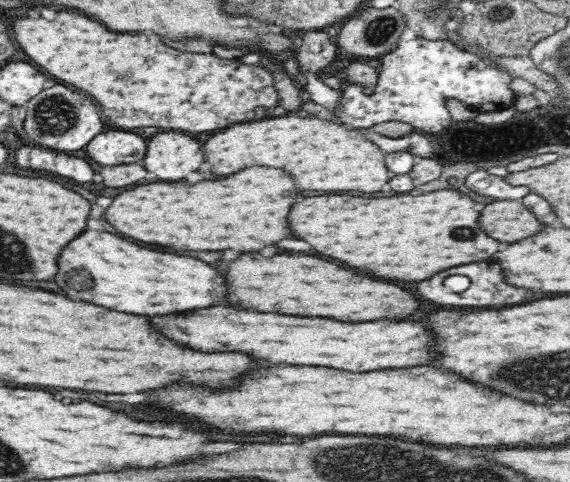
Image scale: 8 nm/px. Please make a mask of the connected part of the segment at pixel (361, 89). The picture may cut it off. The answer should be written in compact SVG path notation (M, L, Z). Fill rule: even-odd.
M408 33L399 40L394 50L384 54L380 60L382 71L379 72L374 91L368 91L363 84L347 83L344 85L341 92L342 102L339 104L341 109L336 109L334 112L336 116L342 118L341 122L346 122L354 128L371 128L374 124L398 121L411 124L423 134L429 134L440 132L453 122L444 105L446 98L456 98L480 112L492 112L492 110L508 108L516 97L509 87L514 77L494 65L490 66L478 55L458 48L448 38L428 40Z

